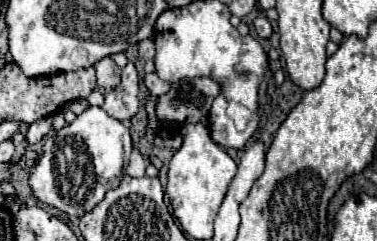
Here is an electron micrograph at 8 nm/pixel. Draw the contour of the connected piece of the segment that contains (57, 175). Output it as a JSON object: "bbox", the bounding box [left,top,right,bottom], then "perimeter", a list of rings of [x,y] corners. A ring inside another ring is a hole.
{"bbox":[29,107,133,217],"perimeter":[[[87,107],[71,125],[57,131],[53,139],[47,139],[43,151],[35,165],[29,169],[29,187],[33,197],[45,205],[67,213],[69,217],[83,217],[95,205],[105,199],[109,189],[115,189],[125,173],[127,151],[132,151],[133,143],[129,129],[119,121],[109,117],[101,107]],[[65,137],[75,137],[83,143],[89,165],[79,165],[75,151],[65,149]]]}

